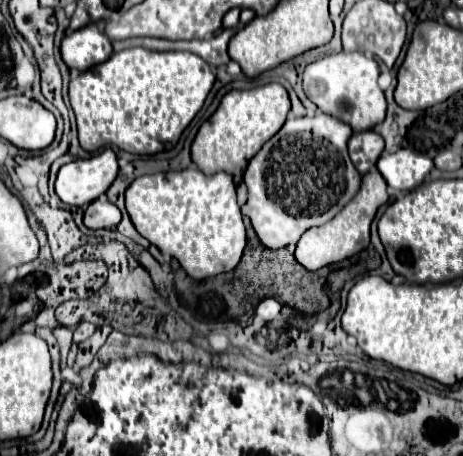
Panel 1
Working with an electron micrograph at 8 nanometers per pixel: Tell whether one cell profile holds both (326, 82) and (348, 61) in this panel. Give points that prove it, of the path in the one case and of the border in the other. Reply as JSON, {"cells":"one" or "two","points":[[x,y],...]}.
{"cells":"one","points":[[337,72]]}

